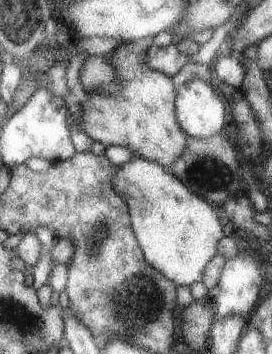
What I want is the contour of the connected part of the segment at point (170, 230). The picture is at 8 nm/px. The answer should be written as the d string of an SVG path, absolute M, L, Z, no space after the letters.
M141 157L118 166L110 182L128 207L129 222L146 264L174 286L200 281L206 264L216 255L216 242L228 231L218 222L208 201L192 194L166 167Z

